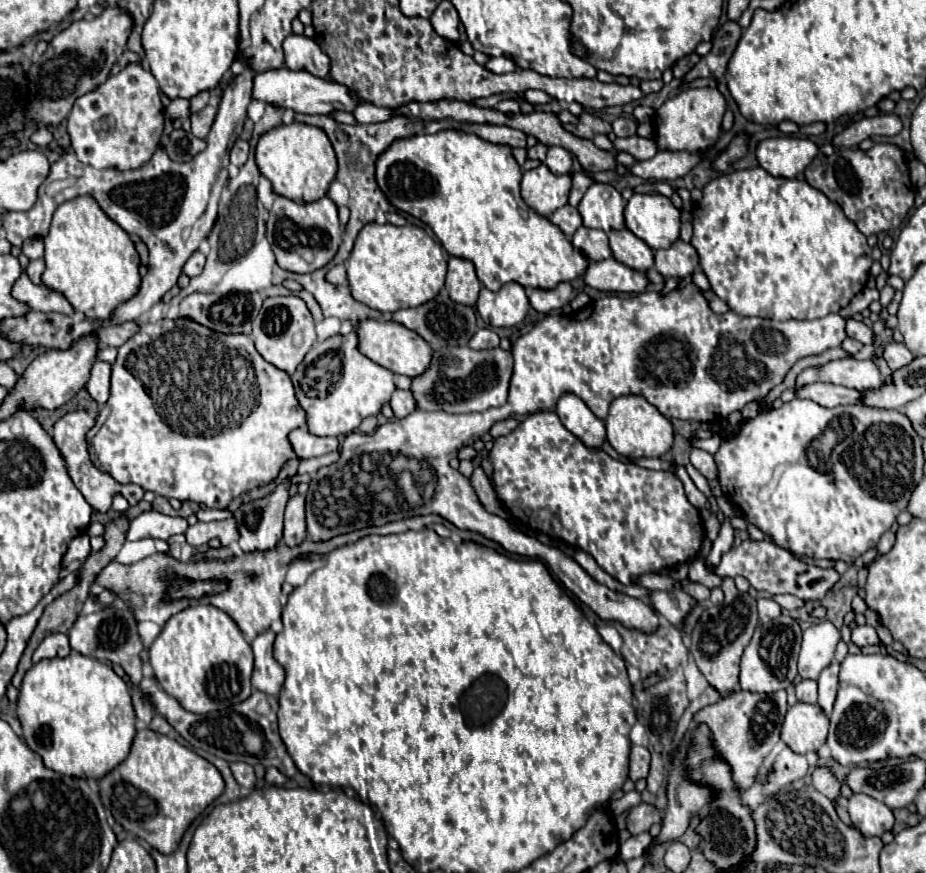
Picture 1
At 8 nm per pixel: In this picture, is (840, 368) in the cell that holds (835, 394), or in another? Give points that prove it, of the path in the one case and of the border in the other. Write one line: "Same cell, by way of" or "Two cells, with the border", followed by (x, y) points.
Two cells, with the border (796, 388), (801, 388), (811, 383), (823, 382), (860, 390)

